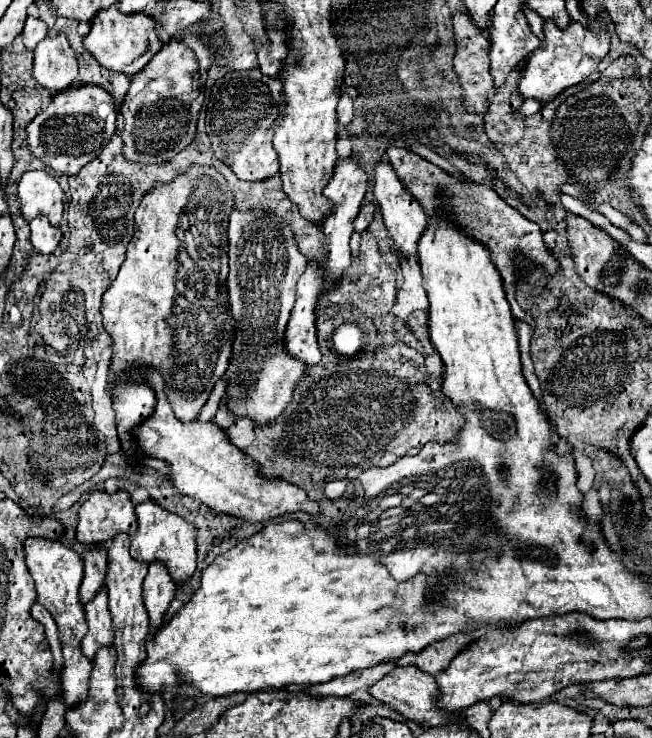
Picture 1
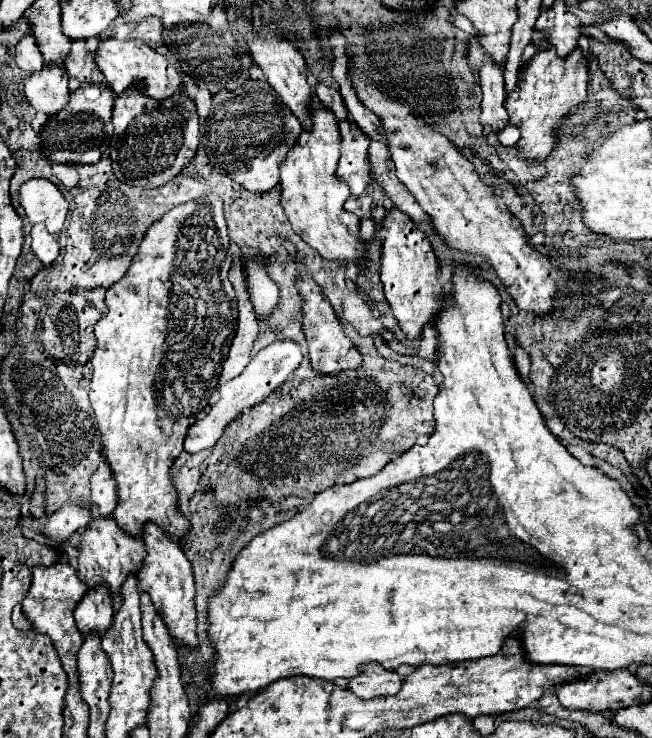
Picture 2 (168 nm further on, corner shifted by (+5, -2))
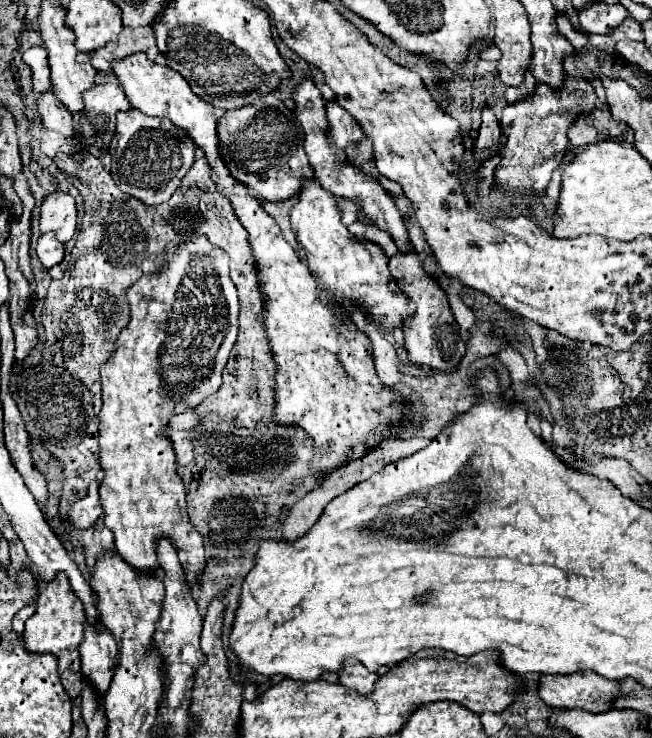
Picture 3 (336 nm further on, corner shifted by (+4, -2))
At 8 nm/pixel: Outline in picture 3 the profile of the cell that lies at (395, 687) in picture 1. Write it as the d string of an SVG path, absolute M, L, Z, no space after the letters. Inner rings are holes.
M346 658L342 662L342 670L338 672L338 682L350 690L356 690L358 694L370 694L376 684L376 678L376 674L368 672L368 668L354 658Z

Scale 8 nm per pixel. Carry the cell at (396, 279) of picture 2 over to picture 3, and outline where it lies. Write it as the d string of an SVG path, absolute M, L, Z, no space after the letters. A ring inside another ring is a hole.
M414 250L408 254L396 254L388 262L388 268L400 290L416 304L414 320L410 320L410 328L404 332L408 360L416 366L428 366L432 370L454 370L466 354L466 344L460 338L458 324L450 312L446 294L436 280L424 274L422 262Z

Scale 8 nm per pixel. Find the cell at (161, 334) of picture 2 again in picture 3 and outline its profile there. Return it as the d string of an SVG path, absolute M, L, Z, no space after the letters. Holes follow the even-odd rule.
M194 236L192 242L184 244L182 248L176 248L174 244L168 244L168 262L162 268L162 272L152 274L152 276L142 276L138 280L138 284L130 286L130 294L128 294L128 302L130 302L130 324L122 330L118 342L116 342L116 352L112 354L112 358L100 368L100 376L102 376L102 410L100 410L100 464L104 470L104 480L100 486L100 500L102 500L102 508L104 508L104 524L112 530L114 534L114 546L116 552L120 554L120 558L130 564L136 572L140 574L156 574L158 572L158 560L156 560L156 542L160 538L168 538L174 548L178 550L178 558L180 564L186 572L186 582L192 588L194 582L198 580L200 572L206 568L206 558L204 558L204 546L202 546L202 536L198 534L198 530L190 524L188 514L186 514L186 490L184 484L180 480L180 476L176 474L176 460L174 460L174 450L172 450L172 442L166 438L164 428L168 424L168 420L176 414L182 414L186 410L194 410L204 398L208 398L210 394L214 394L220 384L222 384L222 370L226 368L228 362L228 354L236 342L238 336L238 296L236 296L236 288L234 282L230 280L230 272L228 272L228 264L226 264L226 254L218 248L212 248L212 244L208 244L206 238L202 236Z

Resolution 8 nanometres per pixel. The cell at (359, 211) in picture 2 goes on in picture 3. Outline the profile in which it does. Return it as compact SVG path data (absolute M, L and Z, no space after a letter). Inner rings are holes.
M340 200L338 206L340 206L340 212L342 212L342 222L344 222L346 226L350 226L352 222L356 222L358 206L356 206L354 202L350 202L350 200Z

